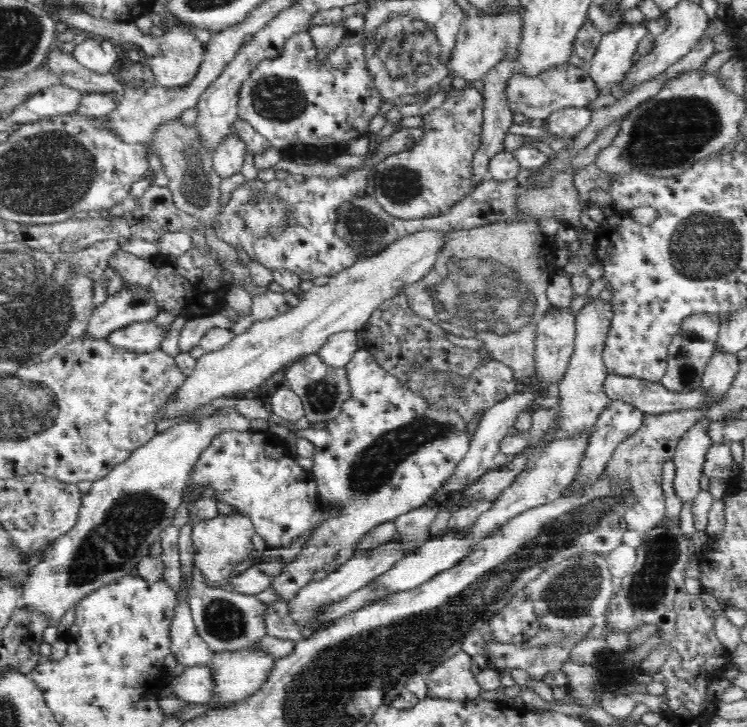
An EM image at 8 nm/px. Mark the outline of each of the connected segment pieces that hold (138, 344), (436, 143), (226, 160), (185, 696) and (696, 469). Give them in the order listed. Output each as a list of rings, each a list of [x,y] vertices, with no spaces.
[[[148,321],[132,323],[115,330],[107,336],[107,339],[113,347],[137,353],[148,353],[161,348],[160,344],[166,332],[166,329],[158,329],[154,321]]]
[[[476,88],[453,89],[440,107],[422,116],[422,120],[424,120],[422,140],[415,141],[410,149],[392,153],[378,164],[375,164],[375,176],[373,178],[375,191],[373,196],[386,212],[404,220],[433,217],[453,207],[466,194],[473,191],[472,164],[473,156],[481,145],[484,122],[483,108],[483,94]]]
[[[233,134],[220,143],[218,151],[213,156],[213,167],[221,179],[230,178],[232,174],[240,172],[246,150],[245,142]]]
[[[210,666],[186,667],[182,674],[170,680],[172,693],[189,705],[204,704],[212,698],[212,669]]]
[[[700,416],[682,435],[677,444],[673,461],[676,474],[673,481],[676,496],[682,502],[694,500],[700,490],[700,476],[706,462],[706,455],[715,443],[708,427],[711,426],[710,416]]]

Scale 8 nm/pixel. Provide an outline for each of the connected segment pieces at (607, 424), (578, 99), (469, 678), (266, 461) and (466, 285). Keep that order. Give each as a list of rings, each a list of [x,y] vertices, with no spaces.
[[[609,400],[593,425],[595,430],[591,432],[591,442],[587,448],[587,455],[583,456],[581,471],[576,480],[596,480],[596,476],[600,476],[606,469],[606,464],[615,448],[643,426],[645,416],[643,409],[636,407],[631,401]]]
[[[569,61],[562,67],[548,71],[540,78],[528,78],[526,75],[520,75],[520,71],[516,68],[516,72],[509,82],[507,93],[513,113],[521,113],[530,119],[541,118],[545,122],[553,112],[563,108],[587,107],[599,95],[588,71],[583,67],[574,66]]]
[[[461,649],[434,667],[427,678],[427,696],[450,700],[474,700],[480,697],[481,686],[470,671],[471,656]]]
[[[225,429],[224,432],[212,436],[212,440],[196,458],[196,464],[190,470],[188,482],[182,490],[182,498],[184,497],[184,502],[189,504],[188,509],[192,508],[192,503],[203,498],[206,490],[212,490],[212,502],[218,500],[229,504],[238,513],[246,516],[252,523],[254,532],[266,541],[267,548],[288,548],[296,538],[316,527],[321,522],[324,512],[313,473],[298,465],[295,456],[289,451],[287,442],[279,438],[273,430],[240,432],[239,429]]]
[[[571,163],[554,176],[550,186],[530,189],[526,194],[518,196],[519,208],[523,210],[523,215],[518,218],[455,232],[447,240],[433,270],[423,280],[403,289],[407,302],[416,315],[432,320],[434,324],[456,336],[483,341],[485,348],[492,354],[492,359],[510,366],[518,382],[535,377],[537,324],[553,308],[547,298],[547,289],[557,268],[555,246],[537,228],[537,222],[532,221],[532,218],[555,216],[561,224],[577,227],[581,225],[581,212],[588,209],[573,185],[574,172],[570,165]]]

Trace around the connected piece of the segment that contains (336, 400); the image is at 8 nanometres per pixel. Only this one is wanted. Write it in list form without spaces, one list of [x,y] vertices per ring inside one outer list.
[[[319,353],[303,356],[298,362],[290,365],[286,371],[286,380],[286,384],[289,384],[289,387],[301,398],[305,417],[310,424],[334,420],[340,414],[344,401],[351,395],[348,370],[345,366],[338,368],[328,365]]]

